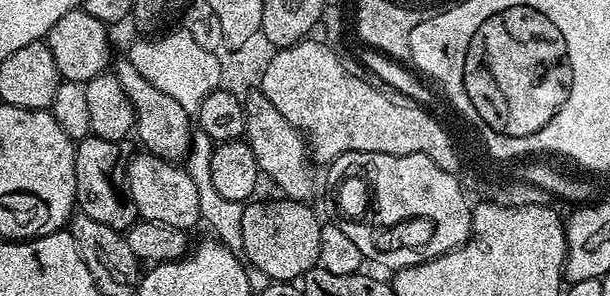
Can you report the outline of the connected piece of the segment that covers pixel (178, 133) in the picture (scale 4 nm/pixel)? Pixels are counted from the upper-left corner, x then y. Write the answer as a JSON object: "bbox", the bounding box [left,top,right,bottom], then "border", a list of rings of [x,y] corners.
{"bbox":[115,58,195,162],"border":[[[121,58],[118,62],[115,75],[133,107],[135,136],[141,139],[141,144],[145,147],[142,149],[150,156],[174,162],[184,161],[189,154],[189,143],[193,141],[195,131],[191,123],[191,113],[183,110],[183,106],[179,106],[175,98],[151,86],[151,82],[147,82],[147,78],[143,78],[143,74],[139,74],[139,70],[135,70],[135,66],[127,58]]]}

